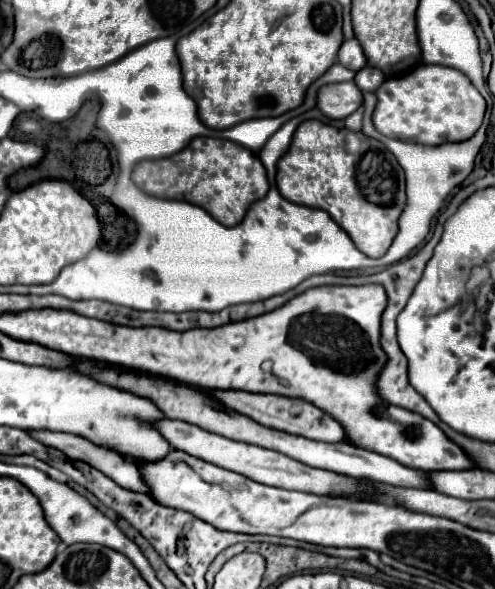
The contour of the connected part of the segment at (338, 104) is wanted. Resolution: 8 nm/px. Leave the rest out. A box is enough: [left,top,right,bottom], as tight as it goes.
[317,81,363,119]

